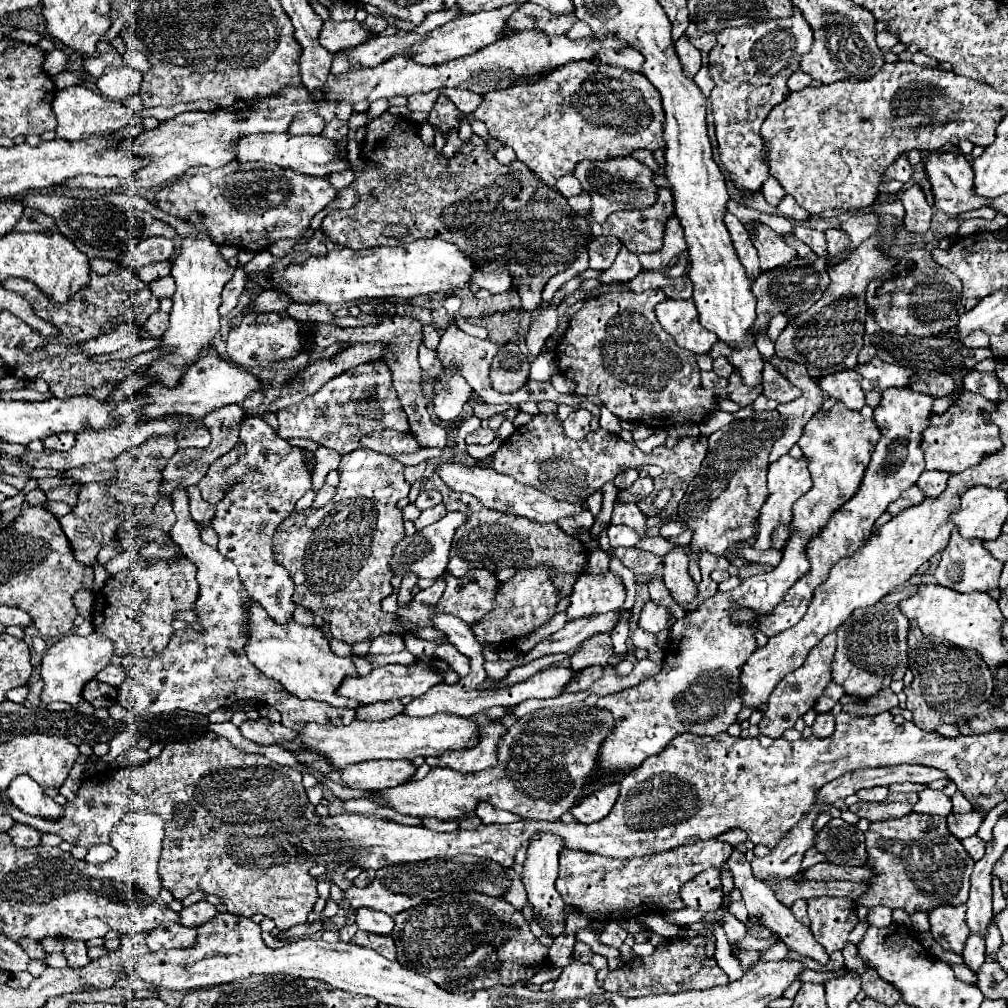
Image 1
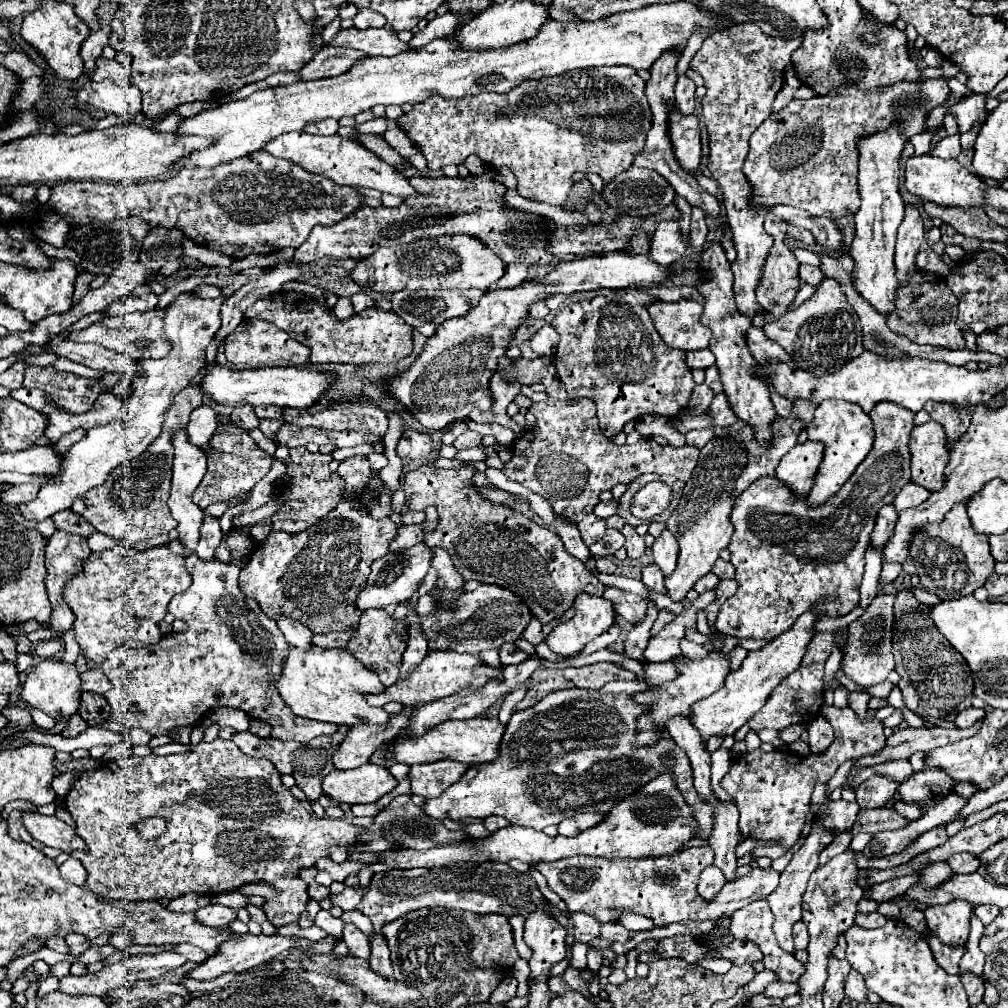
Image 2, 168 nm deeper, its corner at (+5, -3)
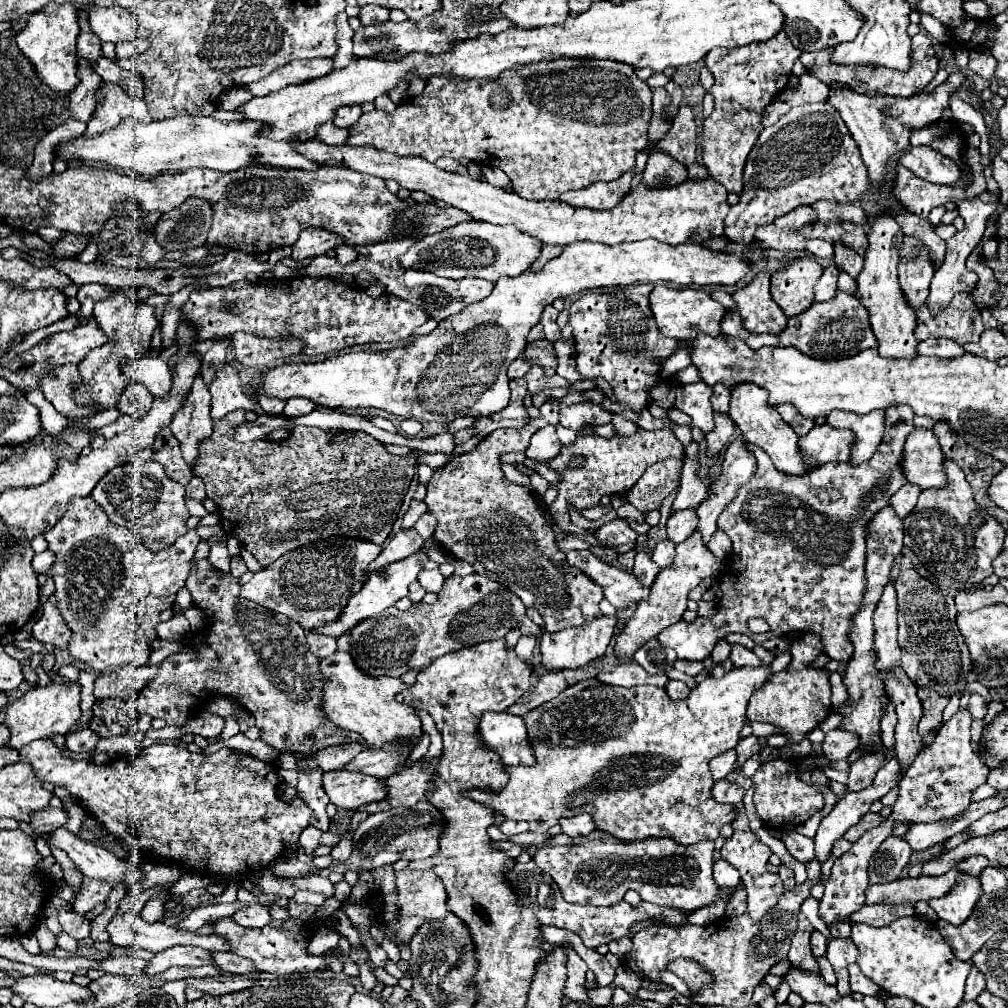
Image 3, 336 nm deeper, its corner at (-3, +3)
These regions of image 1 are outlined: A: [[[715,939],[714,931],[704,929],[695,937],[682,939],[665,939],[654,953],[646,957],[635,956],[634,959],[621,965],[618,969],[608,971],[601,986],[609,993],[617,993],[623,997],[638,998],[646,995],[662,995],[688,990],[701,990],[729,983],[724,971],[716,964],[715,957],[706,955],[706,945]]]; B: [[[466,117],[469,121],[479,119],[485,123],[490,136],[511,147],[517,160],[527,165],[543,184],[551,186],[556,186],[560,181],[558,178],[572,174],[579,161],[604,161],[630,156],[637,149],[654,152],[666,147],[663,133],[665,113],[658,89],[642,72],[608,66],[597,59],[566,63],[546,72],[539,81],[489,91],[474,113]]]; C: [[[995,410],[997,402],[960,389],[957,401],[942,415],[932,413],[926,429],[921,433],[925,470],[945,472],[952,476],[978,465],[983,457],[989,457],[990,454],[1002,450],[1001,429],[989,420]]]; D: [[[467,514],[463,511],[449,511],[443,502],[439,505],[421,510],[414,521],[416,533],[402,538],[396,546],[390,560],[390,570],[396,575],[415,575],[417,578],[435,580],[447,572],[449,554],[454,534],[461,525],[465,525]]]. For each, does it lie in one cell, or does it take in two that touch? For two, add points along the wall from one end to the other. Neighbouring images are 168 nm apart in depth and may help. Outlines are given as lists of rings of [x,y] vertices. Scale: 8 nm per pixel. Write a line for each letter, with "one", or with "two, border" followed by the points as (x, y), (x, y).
A: one
B: one
C: one
D: two, border (449, 511), (435, 522), (417, 530)

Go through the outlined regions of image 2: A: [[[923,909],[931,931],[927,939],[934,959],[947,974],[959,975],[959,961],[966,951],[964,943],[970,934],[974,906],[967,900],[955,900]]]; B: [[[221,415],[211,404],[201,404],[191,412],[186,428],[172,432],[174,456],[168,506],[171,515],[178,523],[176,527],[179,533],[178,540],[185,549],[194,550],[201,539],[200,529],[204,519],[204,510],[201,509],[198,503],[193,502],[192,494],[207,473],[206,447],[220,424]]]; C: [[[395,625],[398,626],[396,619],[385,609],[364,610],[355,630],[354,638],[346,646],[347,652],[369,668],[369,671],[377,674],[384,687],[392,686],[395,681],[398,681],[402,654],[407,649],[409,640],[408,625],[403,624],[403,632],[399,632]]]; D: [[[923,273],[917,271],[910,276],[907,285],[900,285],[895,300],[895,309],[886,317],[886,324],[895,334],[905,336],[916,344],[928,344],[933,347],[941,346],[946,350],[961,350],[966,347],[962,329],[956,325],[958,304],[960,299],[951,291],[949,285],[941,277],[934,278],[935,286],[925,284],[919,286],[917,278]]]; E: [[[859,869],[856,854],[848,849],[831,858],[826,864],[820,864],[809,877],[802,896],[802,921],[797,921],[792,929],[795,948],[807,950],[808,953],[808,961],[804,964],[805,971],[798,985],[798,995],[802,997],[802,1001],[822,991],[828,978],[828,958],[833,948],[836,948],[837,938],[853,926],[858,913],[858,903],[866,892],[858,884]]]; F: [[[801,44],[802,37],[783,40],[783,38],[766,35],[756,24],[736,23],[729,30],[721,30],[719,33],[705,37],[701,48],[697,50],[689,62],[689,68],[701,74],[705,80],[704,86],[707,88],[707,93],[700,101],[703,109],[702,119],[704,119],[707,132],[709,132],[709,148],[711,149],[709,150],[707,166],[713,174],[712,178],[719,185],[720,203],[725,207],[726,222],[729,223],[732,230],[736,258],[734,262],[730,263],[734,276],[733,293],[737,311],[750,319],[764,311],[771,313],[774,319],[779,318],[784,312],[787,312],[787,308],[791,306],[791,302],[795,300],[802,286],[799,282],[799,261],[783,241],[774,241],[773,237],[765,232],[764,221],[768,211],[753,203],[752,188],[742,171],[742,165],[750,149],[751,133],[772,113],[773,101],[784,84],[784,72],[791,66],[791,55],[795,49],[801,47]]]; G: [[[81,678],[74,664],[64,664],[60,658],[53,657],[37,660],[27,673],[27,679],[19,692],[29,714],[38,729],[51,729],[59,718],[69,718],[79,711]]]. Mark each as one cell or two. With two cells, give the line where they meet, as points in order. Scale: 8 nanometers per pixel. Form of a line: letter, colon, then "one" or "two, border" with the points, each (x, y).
A: two, border (931, 934), (935, 934), (951, 945), (963, 945)
B: two, border (186, 428), (185, 434), (188, 441), (205, 449)
C: one
D: one
E: two, border (801, 921), (804, 923), (809, 938), (806, 949)
F: two, border (774, 241), (769, 248), (761, 277), (755, 288), (756, 301), (764, 310)
G: two, border (27, 708), (34, 707), (41, 710), (54, 723)

